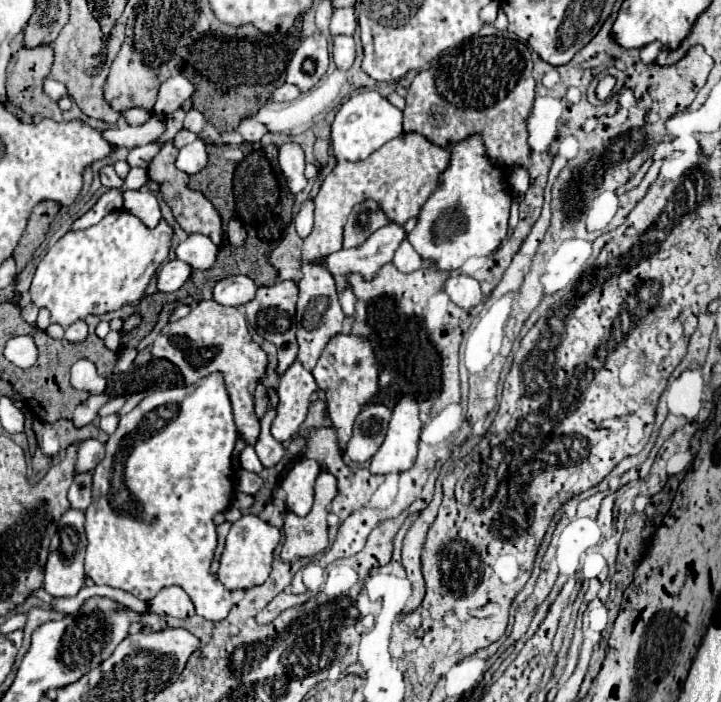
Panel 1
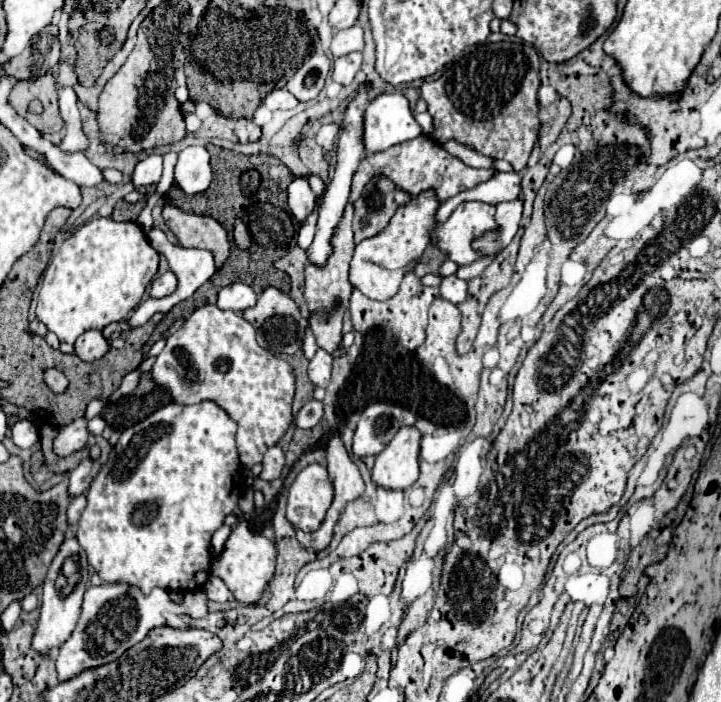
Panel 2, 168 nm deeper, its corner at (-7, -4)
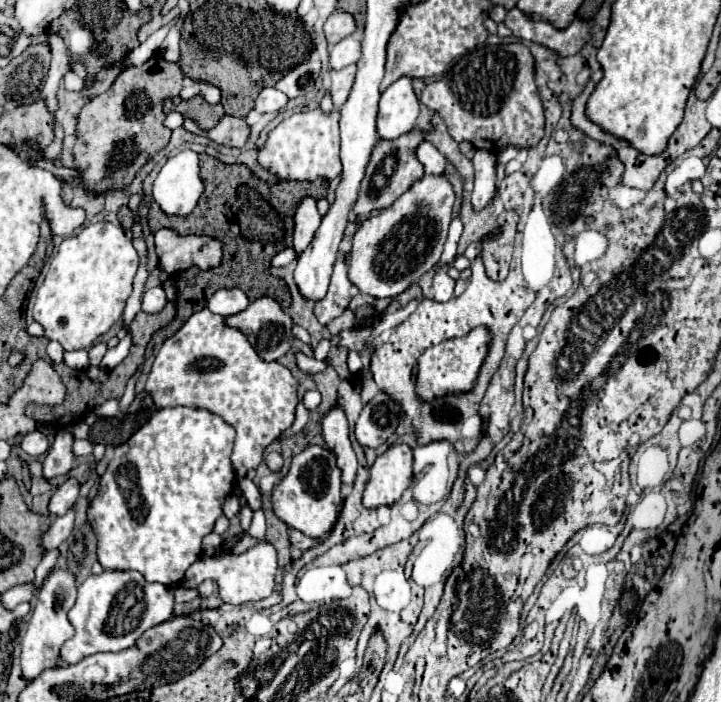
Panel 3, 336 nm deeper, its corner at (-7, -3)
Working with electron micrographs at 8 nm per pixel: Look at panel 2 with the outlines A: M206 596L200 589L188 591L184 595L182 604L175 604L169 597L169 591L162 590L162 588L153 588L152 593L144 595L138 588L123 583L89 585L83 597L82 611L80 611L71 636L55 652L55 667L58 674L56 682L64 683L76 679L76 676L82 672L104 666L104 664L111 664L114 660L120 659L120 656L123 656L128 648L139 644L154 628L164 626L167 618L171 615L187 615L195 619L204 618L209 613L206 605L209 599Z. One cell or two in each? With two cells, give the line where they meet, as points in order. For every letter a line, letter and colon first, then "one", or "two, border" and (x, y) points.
A: one

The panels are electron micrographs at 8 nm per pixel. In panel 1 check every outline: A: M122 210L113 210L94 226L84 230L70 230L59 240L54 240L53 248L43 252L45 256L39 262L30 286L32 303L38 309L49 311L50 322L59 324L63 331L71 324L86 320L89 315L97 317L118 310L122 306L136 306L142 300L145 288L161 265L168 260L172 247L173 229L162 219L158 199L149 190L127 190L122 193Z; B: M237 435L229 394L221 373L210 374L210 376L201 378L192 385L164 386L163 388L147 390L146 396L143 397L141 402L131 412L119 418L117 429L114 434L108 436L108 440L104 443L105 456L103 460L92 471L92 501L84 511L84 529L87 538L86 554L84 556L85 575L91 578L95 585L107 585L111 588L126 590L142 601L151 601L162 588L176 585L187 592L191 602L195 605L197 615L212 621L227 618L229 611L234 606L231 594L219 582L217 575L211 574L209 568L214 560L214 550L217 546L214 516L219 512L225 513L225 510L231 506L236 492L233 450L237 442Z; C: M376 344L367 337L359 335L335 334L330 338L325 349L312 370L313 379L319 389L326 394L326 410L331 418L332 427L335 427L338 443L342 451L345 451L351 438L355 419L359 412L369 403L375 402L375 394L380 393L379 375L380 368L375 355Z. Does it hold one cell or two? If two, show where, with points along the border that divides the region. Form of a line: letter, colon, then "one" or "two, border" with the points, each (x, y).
A: two, border (123, 209), (131, 211), (149, 228), (154, 227), (162, 219)
B: one
C: one

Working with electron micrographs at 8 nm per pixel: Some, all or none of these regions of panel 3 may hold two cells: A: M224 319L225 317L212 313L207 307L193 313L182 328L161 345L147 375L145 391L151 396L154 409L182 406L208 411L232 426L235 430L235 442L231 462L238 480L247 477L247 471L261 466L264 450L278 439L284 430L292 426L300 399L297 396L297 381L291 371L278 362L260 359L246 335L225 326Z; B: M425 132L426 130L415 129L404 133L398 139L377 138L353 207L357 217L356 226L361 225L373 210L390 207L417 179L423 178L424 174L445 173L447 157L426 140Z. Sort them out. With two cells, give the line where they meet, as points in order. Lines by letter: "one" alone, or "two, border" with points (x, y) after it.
A: one
B: two, border (425, 140), (415, 150), (416, 158), (423, 166), (425, 173)

